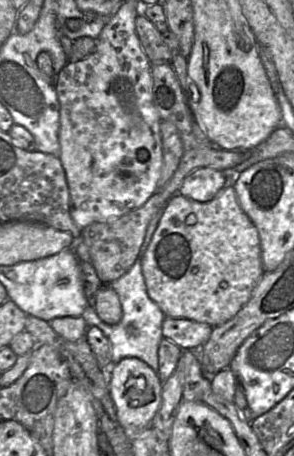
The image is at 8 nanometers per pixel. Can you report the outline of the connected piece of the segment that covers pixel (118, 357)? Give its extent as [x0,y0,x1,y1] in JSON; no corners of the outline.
[82,210,166,373]

